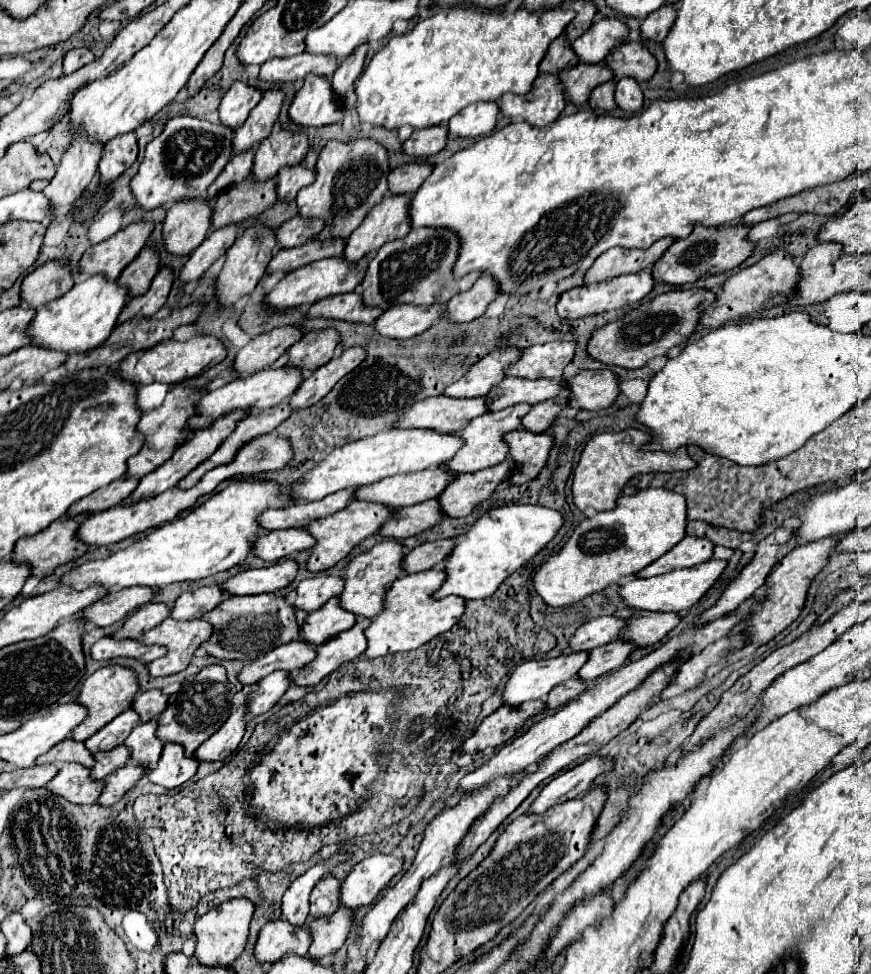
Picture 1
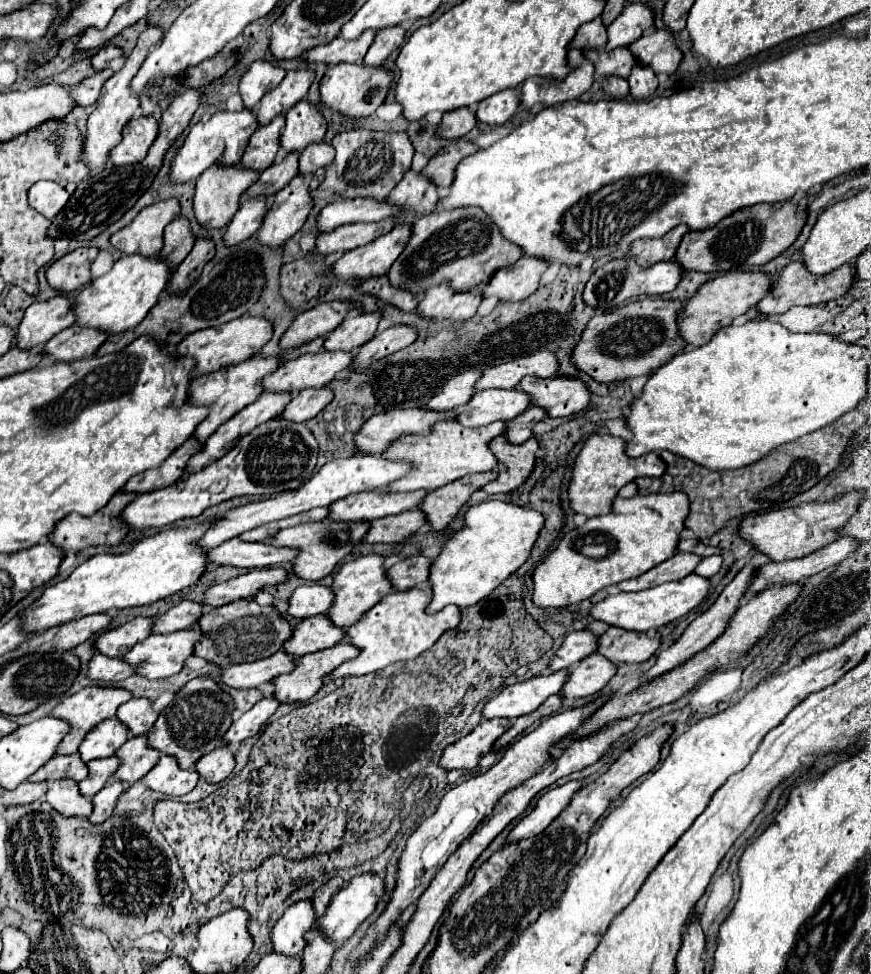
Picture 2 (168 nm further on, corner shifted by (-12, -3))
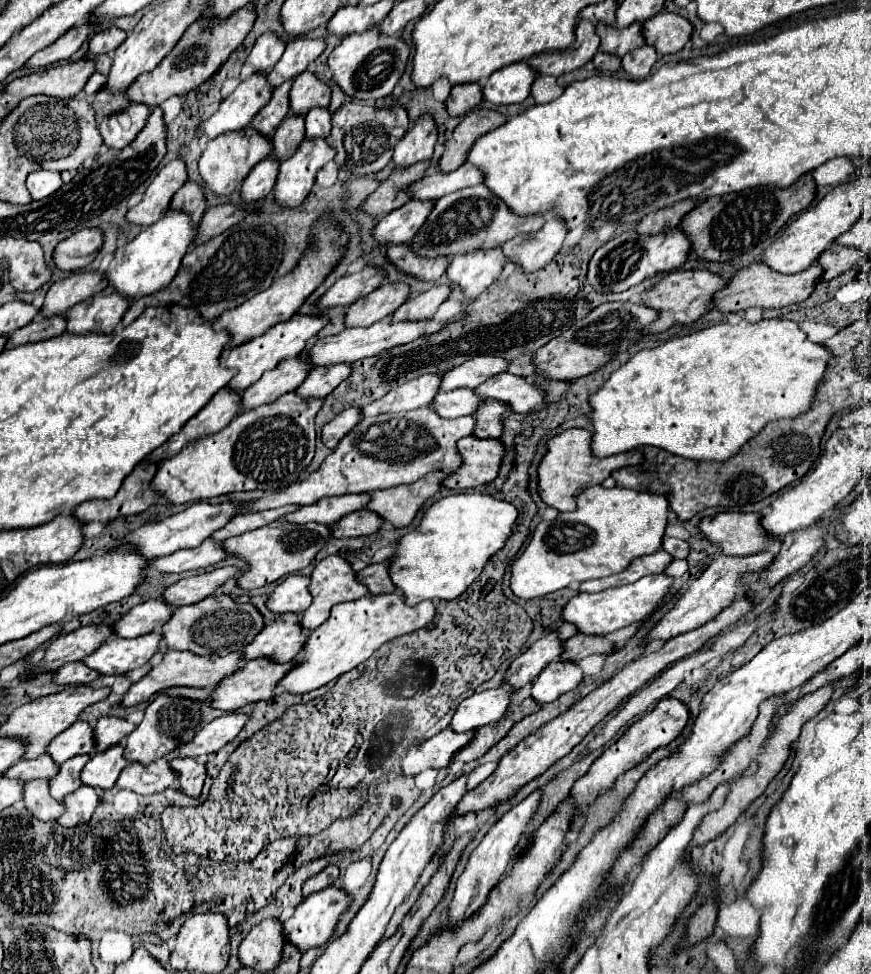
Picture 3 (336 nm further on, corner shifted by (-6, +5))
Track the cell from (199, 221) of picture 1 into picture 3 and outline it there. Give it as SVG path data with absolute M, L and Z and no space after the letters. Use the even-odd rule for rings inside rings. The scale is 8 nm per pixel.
M246 126L238 132L224 132L216 138L212 138L206 146L206 150L200 156L200 174L204 184L214 190L216 194L230 194L236 190L236 186L248 176L248 172L266 156L272 152L272 142L268 136L260 134L252 126Z

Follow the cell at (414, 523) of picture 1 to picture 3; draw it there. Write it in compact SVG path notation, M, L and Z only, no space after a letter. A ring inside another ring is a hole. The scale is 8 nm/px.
M358 510L350 512L350 516L342 516L338 522L330 526L330 532L334 538L352 538L352 536L368 536L374 534L382 524L382 518L378 518L370 510Z

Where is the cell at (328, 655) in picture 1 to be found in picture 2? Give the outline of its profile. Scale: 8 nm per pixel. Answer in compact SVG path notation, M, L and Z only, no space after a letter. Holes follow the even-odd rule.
M340 642L332 648L300 656L296 658L296 668L292 672L274 680L274 694L282 702L306 702L324 686L324 678L330 672L356 656L358 650L350 642Z

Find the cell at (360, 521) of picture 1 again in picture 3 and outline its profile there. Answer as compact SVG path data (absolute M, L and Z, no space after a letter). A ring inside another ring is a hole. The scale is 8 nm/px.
M276 520L268 526L244 532L240 536L226 538L222 542L222 548L230 556L240 558L248 564L248 570L240 574L236 584L242 590L254 590L254 588L266 586L270 582L276 582L282 576L288 576L288 574L294 574L294 572L306 568L314 560L314 556L326 546L328 538L332 538L332 536L330 536L328 526L324 526L324 524L314 524L314 522L290 524L286 520Z

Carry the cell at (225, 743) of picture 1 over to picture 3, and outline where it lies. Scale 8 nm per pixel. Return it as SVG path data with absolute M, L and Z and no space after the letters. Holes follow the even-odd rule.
M170 760L172 772L178 776L178 790L190 798L198 798L206 778L206 766L190 760Z

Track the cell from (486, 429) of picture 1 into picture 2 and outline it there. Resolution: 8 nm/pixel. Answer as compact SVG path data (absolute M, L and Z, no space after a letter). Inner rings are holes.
M440 422L432 428L432 434L428 436L404 436L396 440L382 456L404 456L402 460L408 460L414 464L414 470L400 478L396 484L390 484L388 490L406 492L406 490L436 490L444 484L450 484L462 476L476 474L476 472L488 472L498 466L496 456L490 452L488 442L500 434L504 434L508 428L508 422L492 422L488 426L478 428L466 428L456 422Z

